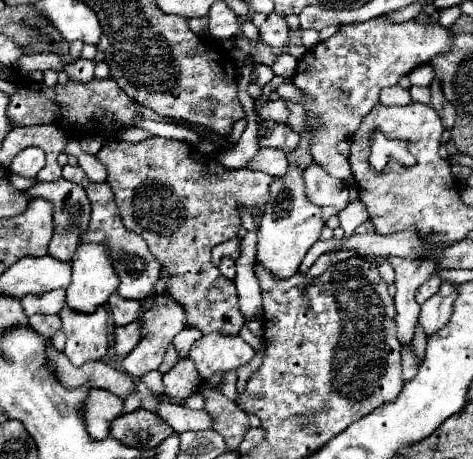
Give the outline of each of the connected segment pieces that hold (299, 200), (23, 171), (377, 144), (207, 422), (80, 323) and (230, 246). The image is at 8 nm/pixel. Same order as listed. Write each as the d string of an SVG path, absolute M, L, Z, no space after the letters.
M289 164L287 172L279 178L273 178L273 184L269 186L269 202L265 204L265 214L257 234L257 262L277 278L293 276L307 250L319 240L323 226L321 208L305 194L303 168Z
M25 148L13 158L9 170L17 172L23 178L33 178L43 166L45 166L45 152L41 148Z
M375 132L369 156L371 156L369 158L371 166L377 168L377 170L383 170L389 160L397 160L401 164L411 164L413 162L413 156L409 154L405 140L389 140L381 132Z
M161 404L159 418L167 422L175 434L183 434L187 430L205 430L211 428L211 418L205 410L191 410L177 404Z
M65 304L59 318L63 320L63 332L67 334L63 354L73 366L99 360L107 352L107 312L103 306L93 314L81 314Z
M233 238L233 240L227 240L223 244L217 244L213 250L211 250L211 258L213 258L213 264L219 266L221 258L223 256L229 256L233 260L239 258L239 238Z

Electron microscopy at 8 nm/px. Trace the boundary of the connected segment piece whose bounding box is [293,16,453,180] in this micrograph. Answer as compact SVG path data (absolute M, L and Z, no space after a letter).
M377 16L363 24L341 26L337 34L307 50L299 60L293 84L307 96L303 108L309 114L309 122L319 130L311 140L313 160L339 180L349 180L351 168L347 158L337 152L337 142L349 138L359 128L361 118L379 104L379 92L385 86L395 86L413 68L449 52L451 44L451 28L439 22L421 24L415 18L393 22L387 16Z

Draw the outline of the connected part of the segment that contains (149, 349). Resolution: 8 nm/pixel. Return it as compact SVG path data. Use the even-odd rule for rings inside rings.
M167 292L167 296L157 296L153 300L153 306L143 314L141 318L141 340L137 342L137 346L121 360L121 368L125 374L129 374L131 378L141 378L145 372L149 370L157 370L161 360L163 360L163 354L167 350L167 346L171 344L173 336L177 332L181 332L181 328L185 326L185 318L187 318L187 312L185 308Z

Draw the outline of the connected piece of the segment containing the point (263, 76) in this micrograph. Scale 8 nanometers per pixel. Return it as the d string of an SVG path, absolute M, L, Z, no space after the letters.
M257 64L257 66L253 68L253 82L257 82L259 86L265 86L271 78L273 78L273 70L271 70L269 66Z

